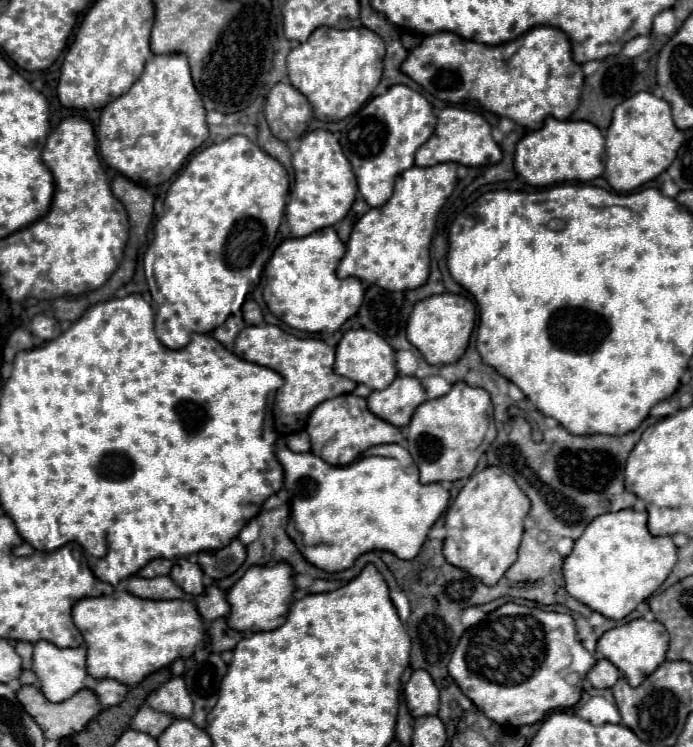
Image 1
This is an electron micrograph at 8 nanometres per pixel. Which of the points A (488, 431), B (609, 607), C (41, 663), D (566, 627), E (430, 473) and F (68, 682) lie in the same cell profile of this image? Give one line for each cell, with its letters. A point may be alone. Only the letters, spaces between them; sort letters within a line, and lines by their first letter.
A E
B
C F
D

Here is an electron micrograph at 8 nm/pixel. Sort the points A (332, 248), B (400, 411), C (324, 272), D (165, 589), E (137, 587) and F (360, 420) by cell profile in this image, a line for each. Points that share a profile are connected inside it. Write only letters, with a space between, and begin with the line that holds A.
A C
B
D E
F

